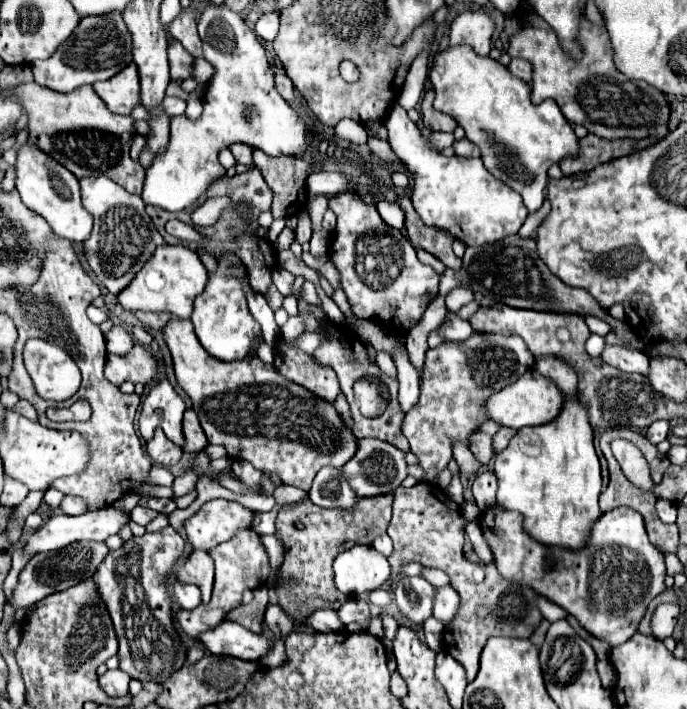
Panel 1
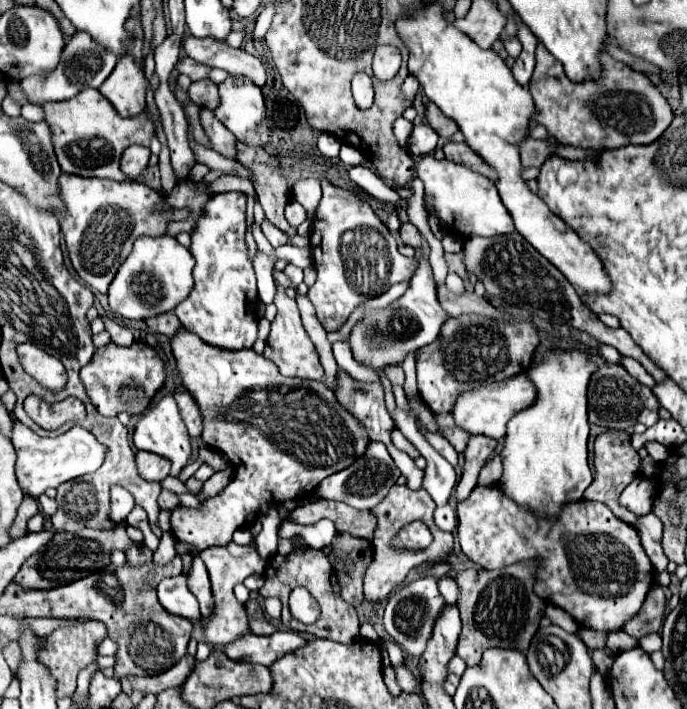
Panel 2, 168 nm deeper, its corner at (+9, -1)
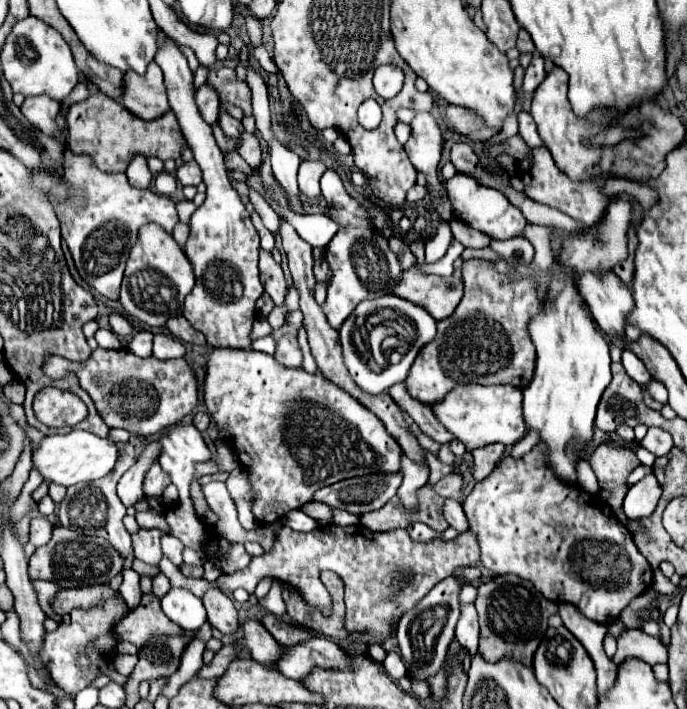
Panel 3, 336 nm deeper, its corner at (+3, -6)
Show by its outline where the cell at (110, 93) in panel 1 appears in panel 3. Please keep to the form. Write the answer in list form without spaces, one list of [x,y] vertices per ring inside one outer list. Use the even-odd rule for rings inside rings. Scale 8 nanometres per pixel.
[[[155,62],[149,64],[145,76],[139,76],[135,72],[125,74],[125,90],[121,104],[143,120],[161,118],[169,110],[163,72]]]

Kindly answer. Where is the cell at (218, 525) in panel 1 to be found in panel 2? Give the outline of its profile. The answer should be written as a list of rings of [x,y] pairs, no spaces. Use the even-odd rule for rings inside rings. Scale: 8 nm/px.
[[[181,329],[177,337],[171,337],[171,351],[185,389],[199,405],[203,417],[201,439],[209,447],[225,455],[235,471],[233,481],[227,485],[227,489],[219,497],[207,499],[201,509],[179,507],[171,513],[173,535],[179,541],[187,543],[195,553],[213,545],[227,545],[233,539],[235,529],[253,523],[253,517],[259,513],[259,507],[263,503],[279,505],[285,499],[301,499],[303,495],[311,493],[325,477],[349,467],[357,457],[365,453],[365,447],[369,443],[365,429],[349,411],[345,411],[337,403],[333,389],[329,389],[323,381],[283,377],[273,361],[257,355],[253,349],[217,349],[205,345],[195,333],[189,333],[187,329]]]

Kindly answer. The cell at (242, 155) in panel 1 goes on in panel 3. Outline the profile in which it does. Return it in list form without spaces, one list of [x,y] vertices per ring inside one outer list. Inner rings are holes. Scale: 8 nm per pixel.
[[[203,84],[195,90],[195,102],[199,106],[199,112],[207,124],[215,124],[219,118],[219,94],[211,90],[211,86]]]

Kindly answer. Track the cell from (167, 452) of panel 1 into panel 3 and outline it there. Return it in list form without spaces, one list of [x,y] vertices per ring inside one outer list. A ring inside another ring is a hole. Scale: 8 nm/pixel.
[[[153,464],[153,466],[151,466],[151,470],[149,470],[149,472],[147,472],[147,476],[145,476],[143,492],[145,492],[145,496],[147,496],[147,498],[151,498],[151,496],[159,498],[159,496],[163,494],[163,490],[165,490],[169,484],[171,484],[169,476],[161,470],[161,466],[159,466],[159,464]]]

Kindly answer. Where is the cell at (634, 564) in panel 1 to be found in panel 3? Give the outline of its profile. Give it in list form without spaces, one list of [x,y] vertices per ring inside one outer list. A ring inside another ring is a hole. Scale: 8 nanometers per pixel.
[[[533,446],[533,450],[521,458],[505,456],[483,482],[477,482],[463,510],[471,530],[477,532],[481,564],[485,568],[495,574],[517,574],[529,580],[547,600],[571,602],[599,624],[615,620],[621,610],[653,582],[649,562],[633,544],[631,532],[611,514],[607,502],[603,502],[599,494],[589,494],[581,486],[557,478],[547,466],[547,450],[543,450],[543,446]]]

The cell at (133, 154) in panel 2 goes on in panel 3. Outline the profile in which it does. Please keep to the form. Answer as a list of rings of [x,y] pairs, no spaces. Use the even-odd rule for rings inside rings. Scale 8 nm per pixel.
[[[135,156],[127,168],[127,178],[129,178],[129,184],[133,188],[149,188],[151,186],[151,180],[153,180],[153,174],[149,172],[147,168],[147,162],[145,162],[145,156]]]

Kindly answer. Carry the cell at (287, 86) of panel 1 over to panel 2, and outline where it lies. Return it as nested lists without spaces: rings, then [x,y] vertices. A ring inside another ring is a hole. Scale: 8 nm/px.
[[[185,37],[183,49],[185,49],[185,55],[195,59],[197,63],[225,69],[227,73],[233,73],[233,75],[245,75],[257,87],[265,87],[267,75],[265,75],[263,63],[243,49],[217,45],[217,41],[213,39],[197,39],[197,37]]]

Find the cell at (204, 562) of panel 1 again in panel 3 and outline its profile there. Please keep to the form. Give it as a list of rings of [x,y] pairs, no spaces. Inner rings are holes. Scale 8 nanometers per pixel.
[[[207,590],[203,596],[203,604],[207,610],[207,620],[213,628],[223,634],[235,634],[239,630],[239,616],[229,596],[221,590]]]

